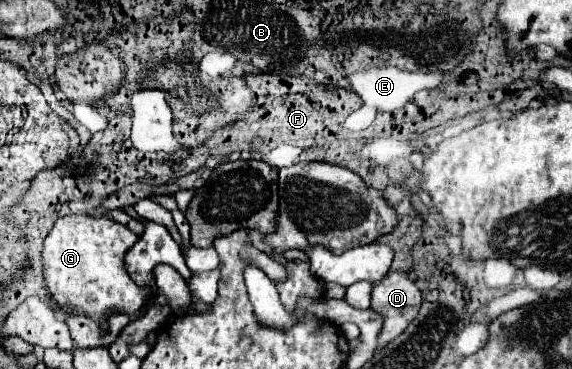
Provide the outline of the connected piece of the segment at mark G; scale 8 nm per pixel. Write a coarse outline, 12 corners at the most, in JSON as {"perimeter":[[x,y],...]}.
{"perimeter":[[58,218],[44,238],[52,300],[102,328],[152,292],[124,264],[138,234],[110,218]]}

